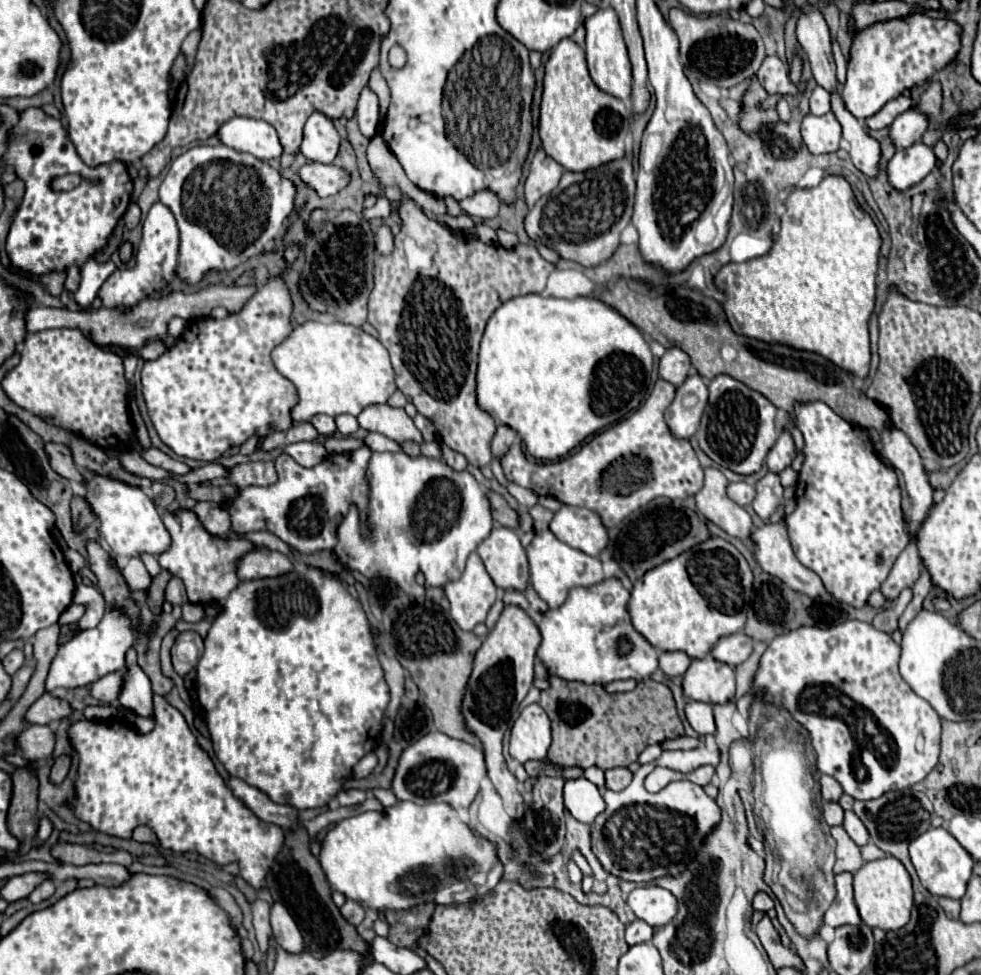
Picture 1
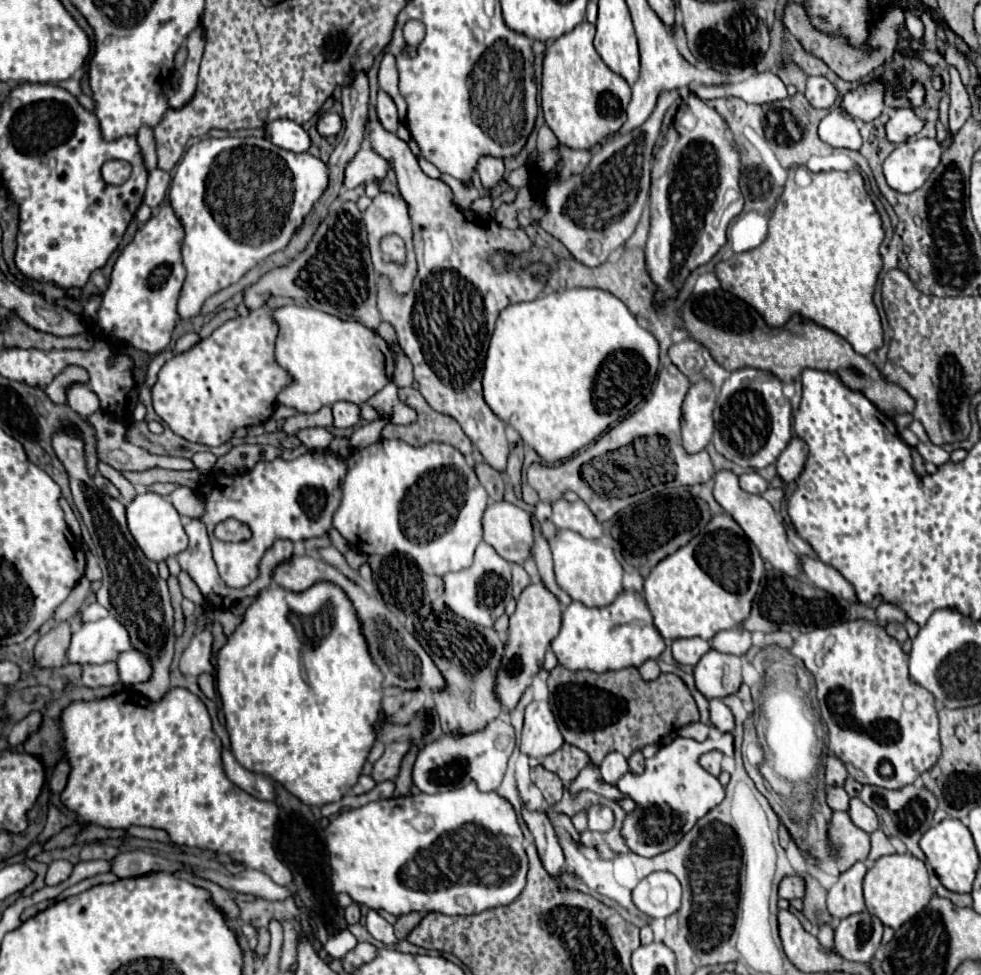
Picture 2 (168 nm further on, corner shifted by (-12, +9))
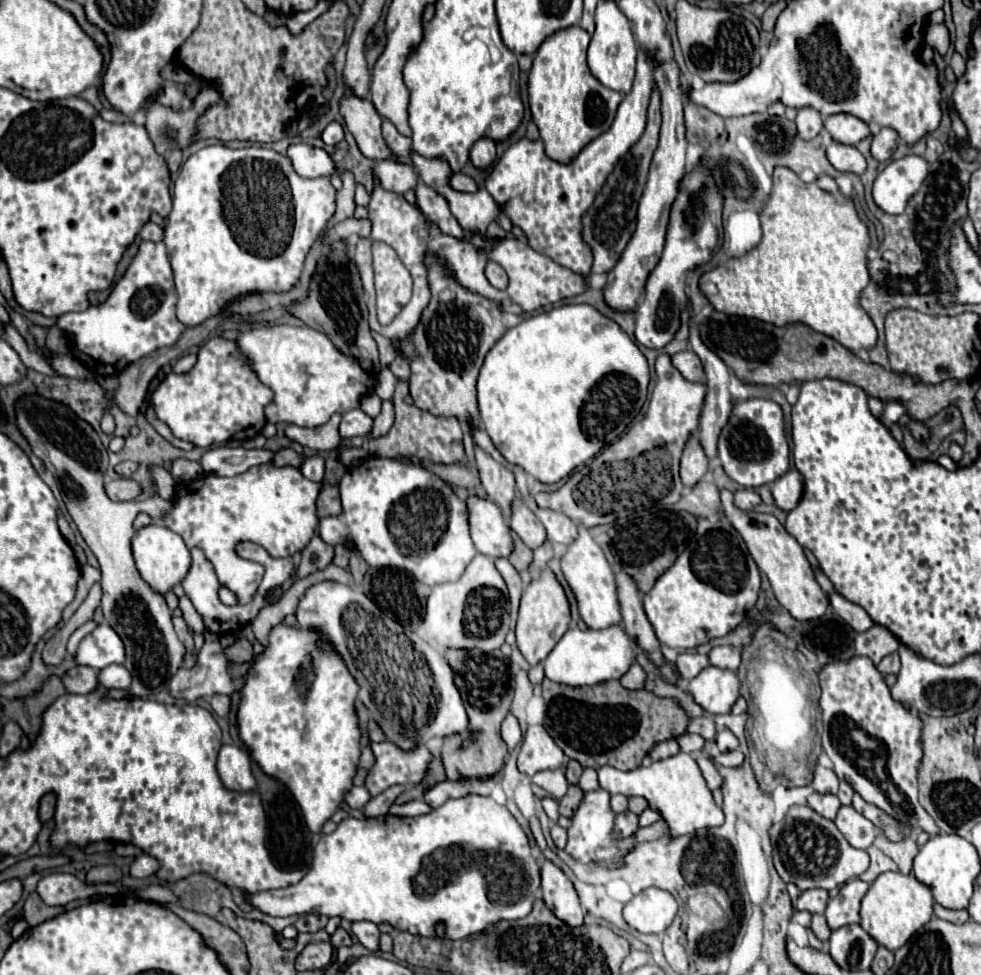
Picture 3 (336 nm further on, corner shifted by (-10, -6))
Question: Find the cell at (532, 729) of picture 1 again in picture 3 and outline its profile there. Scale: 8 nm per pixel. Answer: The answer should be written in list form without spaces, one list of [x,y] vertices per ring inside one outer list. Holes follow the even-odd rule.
[[[531,725],[523,737],[521,753],[517,759],[519,771],[533,777],[545,769],[557,769],[563,763],[563,751],[549,737],[543,725]]]

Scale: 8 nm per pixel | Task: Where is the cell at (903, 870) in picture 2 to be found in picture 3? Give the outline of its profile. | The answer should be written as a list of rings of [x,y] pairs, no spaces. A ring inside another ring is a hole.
[[[881,873],[869,887],[861,901],[861,927],[877,939],[877,943],[889,951],[903,947],[909,937],[921,929],[933,915],[933,895],[931,889],[915,879],[915,875],[903,873]]]

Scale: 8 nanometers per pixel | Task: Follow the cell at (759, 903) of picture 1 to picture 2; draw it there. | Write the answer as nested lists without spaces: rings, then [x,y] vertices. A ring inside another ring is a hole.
[[[797,876],[783,878],[779,884],[779,898],[791,900],[791,898],[803,898],[803,882]]]

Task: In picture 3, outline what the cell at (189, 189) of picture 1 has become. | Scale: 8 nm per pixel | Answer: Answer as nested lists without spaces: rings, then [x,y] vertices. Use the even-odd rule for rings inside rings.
[[[209,145],[193,153],[173,183],[173,209],[163,239],[179,295],[177,319],[187,327],[195,327],[241,295],[261,291],[285,293],[299,283],[305,257],[317,239],[321,239],[325,251],[329,251],[335,241],[347,241],[351,235],[371,235],[369,219],[345,219],[339,227],[327,229],[327,221],[333,213],[335,189],[329,179],[301,179],[287,155],[265,147],[229,149],[225,145]]]

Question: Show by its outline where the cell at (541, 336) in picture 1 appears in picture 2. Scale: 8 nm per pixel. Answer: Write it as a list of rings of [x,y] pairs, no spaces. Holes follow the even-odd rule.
[[[569,288],[569,290],[561,290],[555,294],[547,294],[543,298],[531,300],[531,302],[519,302],[519,304],[511,304],[507,306],[499,318],[497,318],[497,326],[489,344],[489,350],[485,358],[482,376],[482,388],[485,402],[489,404],[489,408],[507,424],[513,426],[519,436],[523,438],[523,442],[527,442],[545,462],[557,462],[563,458],[569,458],[573,452],[577,452],[579,448],[587,446],[589,442],[593,442],[601,432],[605,432],[613,422],[625,418],[627,414],[631,414],[639,402],[643,402],[649,394],[651,394],[651,386],[655,382],[657,376],[657,368],[659,368],[659,342],[655,340],[655,336],[649,330],[643,330],[635,316],[627,310],[627,306],[617,300],[615,296],[611,296],[609,292],[603,292],[599,288]]]

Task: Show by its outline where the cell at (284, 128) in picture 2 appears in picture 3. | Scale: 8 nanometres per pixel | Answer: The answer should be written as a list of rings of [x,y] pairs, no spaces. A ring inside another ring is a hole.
[[[295,143],[289,147],[287,155],[293,161],[295,171],[307,179],[331,177],[337,171],[335,161],[331,159],[331,155],[325,149],[317,149],[317,147],[305,145],[305,143]]]

